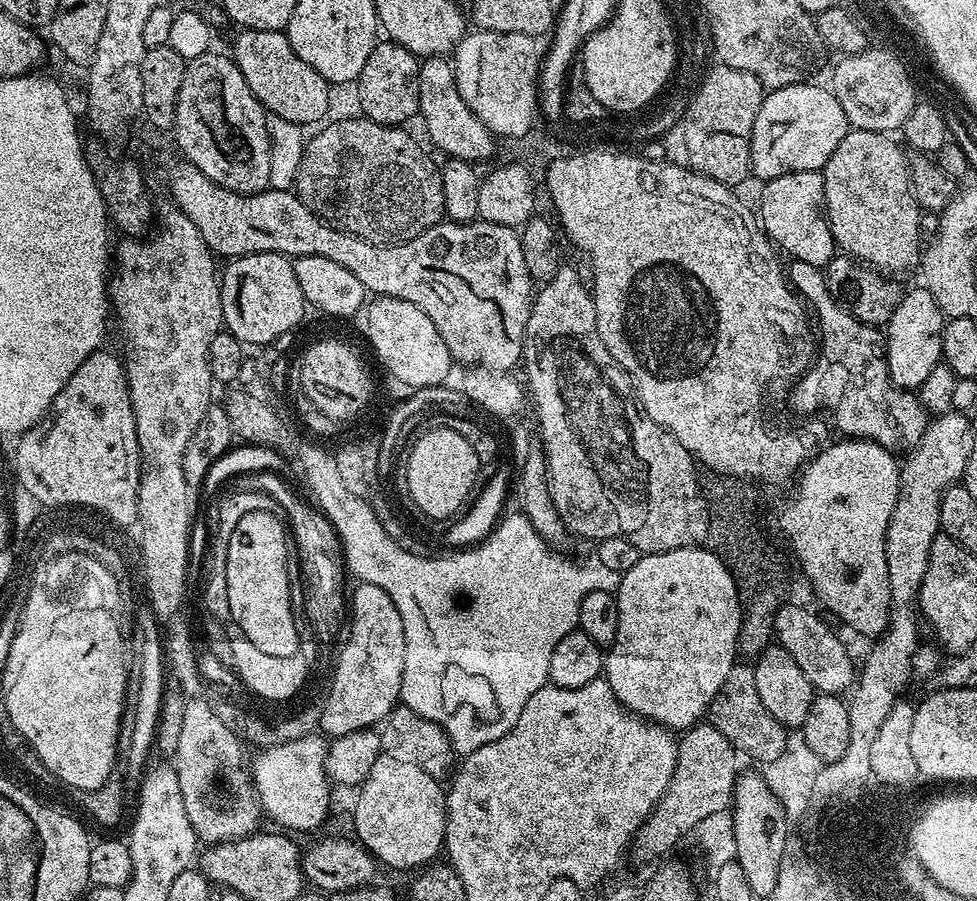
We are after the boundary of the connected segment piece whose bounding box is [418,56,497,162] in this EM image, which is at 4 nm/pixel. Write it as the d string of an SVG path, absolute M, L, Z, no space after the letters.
M429 56L420 60L418 74L419 119L424 119L428 136L441 148L445 157L453 160L481 162L488 160L495 150L497 141L491 129L487 128L463 100L455 82L453 65L443 56Z

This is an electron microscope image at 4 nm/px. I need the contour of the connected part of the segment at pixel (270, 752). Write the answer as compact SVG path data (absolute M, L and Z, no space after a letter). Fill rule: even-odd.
M320 734L306 735L285 744L265 747L256 753L256 761L251 761L250 771L263 815L281 824L276 826L293 833L314 831L327 818L334 791L324 769L328 753L325 737Z

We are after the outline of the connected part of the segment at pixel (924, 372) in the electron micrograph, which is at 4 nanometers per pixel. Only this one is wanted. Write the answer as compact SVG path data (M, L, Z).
M917 286L903 293L886 325L886 359L888 373L897 388L919 389L934 366L942 360L942 334L946 317L927 288Z

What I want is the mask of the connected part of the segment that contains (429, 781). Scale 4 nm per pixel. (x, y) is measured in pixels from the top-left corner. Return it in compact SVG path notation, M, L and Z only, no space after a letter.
M381 755L366 774L356 796L355 839L381 865L419 870L435 861L444 848L448 802L441 781L413 763Z

